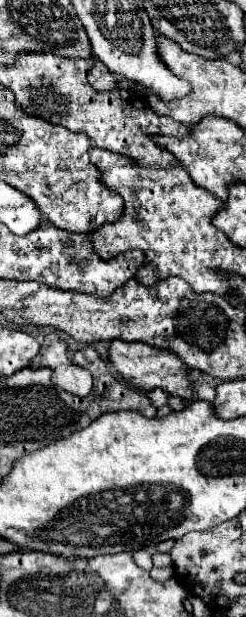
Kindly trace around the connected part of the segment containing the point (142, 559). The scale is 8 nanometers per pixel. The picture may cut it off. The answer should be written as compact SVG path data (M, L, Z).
M145 549L133 552L133 559L144 570L150 571L153 568L152 556Z

